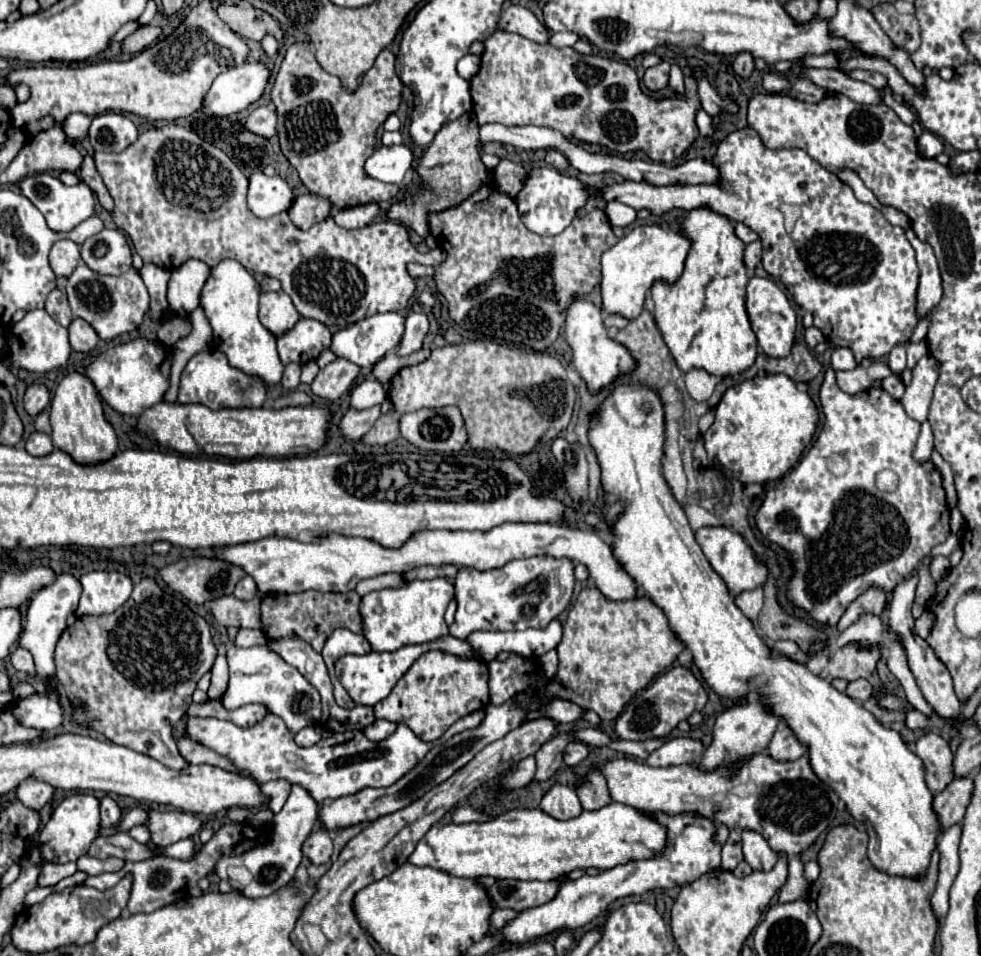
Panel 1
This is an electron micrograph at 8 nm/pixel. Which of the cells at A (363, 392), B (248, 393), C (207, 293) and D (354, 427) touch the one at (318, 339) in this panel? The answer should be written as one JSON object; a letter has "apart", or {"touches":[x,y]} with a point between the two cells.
{"A":"apart","B":"apart","C":{"touches":[278,352]},"D":"apart"}

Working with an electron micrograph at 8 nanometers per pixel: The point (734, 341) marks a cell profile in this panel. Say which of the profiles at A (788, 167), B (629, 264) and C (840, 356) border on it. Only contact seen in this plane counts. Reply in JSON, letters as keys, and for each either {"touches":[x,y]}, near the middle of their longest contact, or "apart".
{"A":{"touches":[710,209]},"B":{"touches":[683,265]},"C":"apart"}

